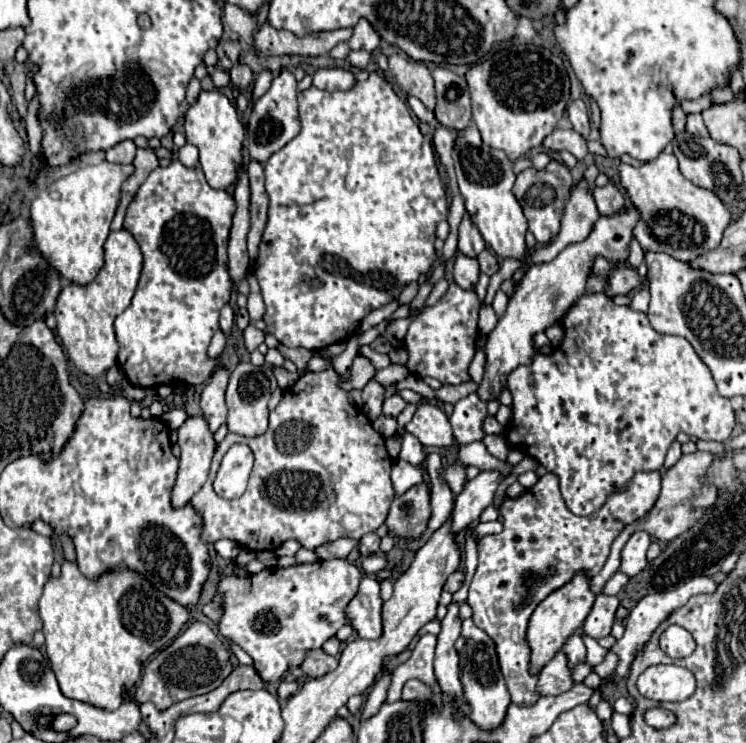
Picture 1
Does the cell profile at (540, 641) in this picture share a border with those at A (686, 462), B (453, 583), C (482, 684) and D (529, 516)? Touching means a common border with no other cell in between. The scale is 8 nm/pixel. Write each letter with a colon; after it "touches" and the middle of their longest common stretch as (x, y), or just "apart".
A: touches (591, 587)
B: apart
C: apart
D: touches (535, 608)

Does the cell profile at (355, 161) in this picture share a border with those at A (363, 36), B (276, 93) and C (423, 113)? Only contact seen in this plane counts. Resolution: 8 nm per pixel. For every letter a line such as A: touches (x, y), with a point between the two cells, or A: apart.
A: apart
B: touches (292, 137)
C: touches (411, 111)

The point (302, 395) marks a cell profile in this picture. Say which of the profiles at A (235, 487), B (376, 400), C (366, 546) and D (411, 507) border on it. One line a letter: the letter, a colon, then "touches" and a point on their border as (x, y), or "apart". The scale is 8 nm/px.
A: touches (248, 477)
B: touches (366, 415)
C: touches (365, 534)
D: touches (388, 509)

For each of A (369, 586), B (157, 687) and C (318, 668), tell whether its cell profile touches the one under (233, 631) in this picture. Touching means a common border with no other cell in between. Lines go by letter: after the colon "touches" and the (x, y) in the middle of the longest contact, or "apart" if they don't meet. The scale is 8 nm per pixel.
A: touches (351, 599)
B: touches (219, 634)
C: touches (306, 654)

